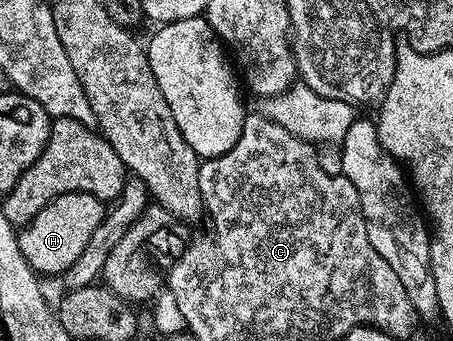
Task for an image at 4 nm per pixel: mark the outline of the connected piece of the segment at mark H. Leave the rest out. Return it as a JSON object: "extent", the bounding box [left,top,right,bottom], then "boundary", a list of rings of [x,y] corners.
{"extent":[17,193,108,275],"boundary":[[[61,193],[38,213],[38,218],[17,234],[24,259],[38,275],[62,275],[81,253],[108,214],[101,198],[91,193]]]}

